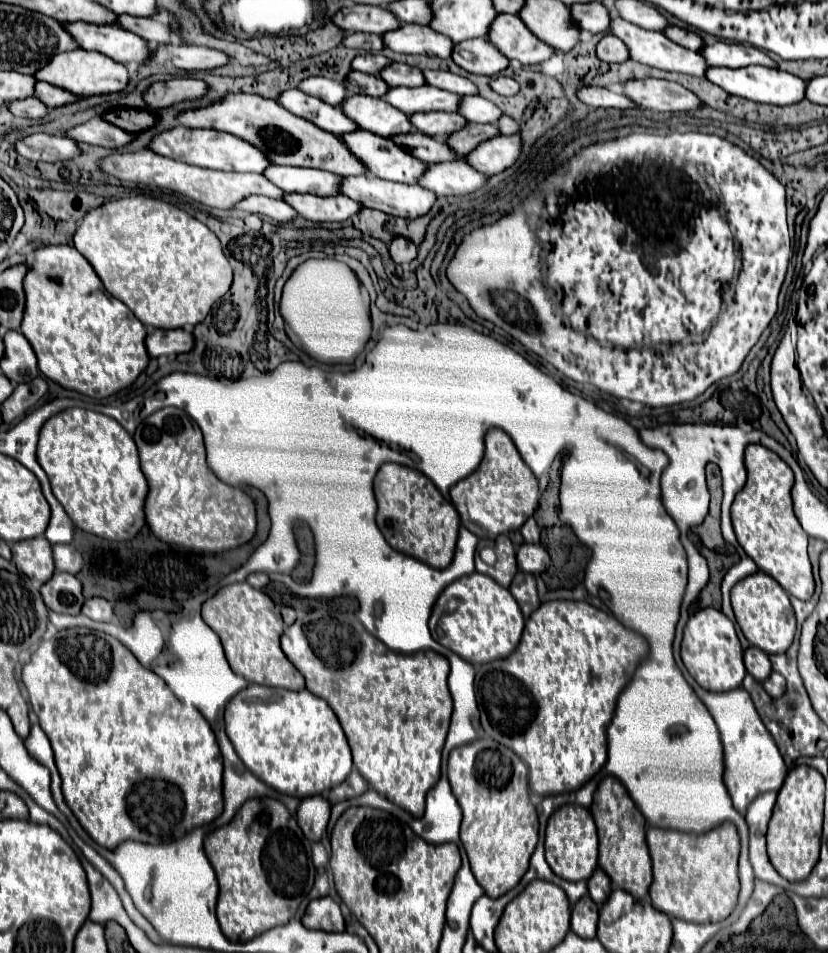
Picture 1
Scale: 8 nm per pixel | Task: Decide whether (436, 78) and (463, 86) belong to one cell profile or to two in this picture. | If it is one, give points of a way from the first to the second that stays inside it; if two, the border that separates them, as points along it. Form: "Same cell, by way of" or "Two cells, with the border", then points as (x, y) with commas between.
Same cell, by way of (449, 79)

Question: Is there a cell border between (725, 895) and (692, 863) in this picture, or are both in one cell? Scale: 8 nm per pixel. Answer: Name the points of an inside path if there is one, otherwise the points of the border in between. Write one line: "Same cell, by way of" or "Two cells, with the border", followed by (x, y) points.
Same cell, by way of (705, 879)

